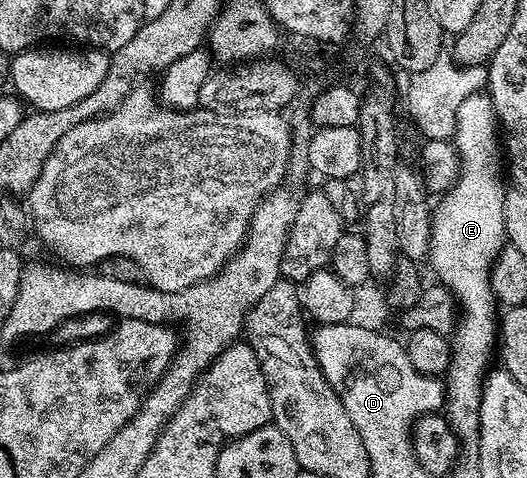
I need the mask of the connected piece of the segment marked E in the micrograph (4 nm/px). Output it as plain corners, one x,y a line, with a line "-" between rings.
480,91
466,98
456,111
456,127
453,136
455,149
459,153
459,178
455,184
438,198
431,214
431,251
429,262
438,280
454,295
458,302
458,317
453,334
452,357
445,375
444,408
451,430
458,435
460,442
469,447
476,446
479,435
479,409
483,382
489,357
497,349
497,302
491,289
491,266
495,254
501,252
505,244
505,157
501,152
501,130
495,116
495,108
490,96

